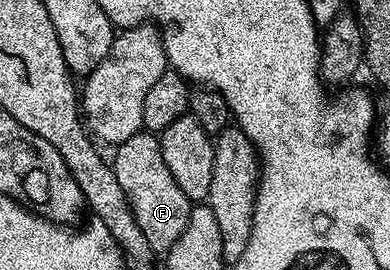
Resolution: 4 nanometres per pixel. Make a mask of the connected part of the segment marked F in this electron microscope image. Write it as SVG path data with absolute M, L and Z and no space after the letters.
M141 131L117 144L114 151L116 158L110 161L112 170L138 227L142 227L142 235L146 235L146 243L150 243L154 251L167 251L174 247L174 243L178 243L178 235L186 231L186 219L190 219L193 202L182 195L182 187L174 183L174 175L170 175L170 167L166 167L166 159L162 159L159 136Z

